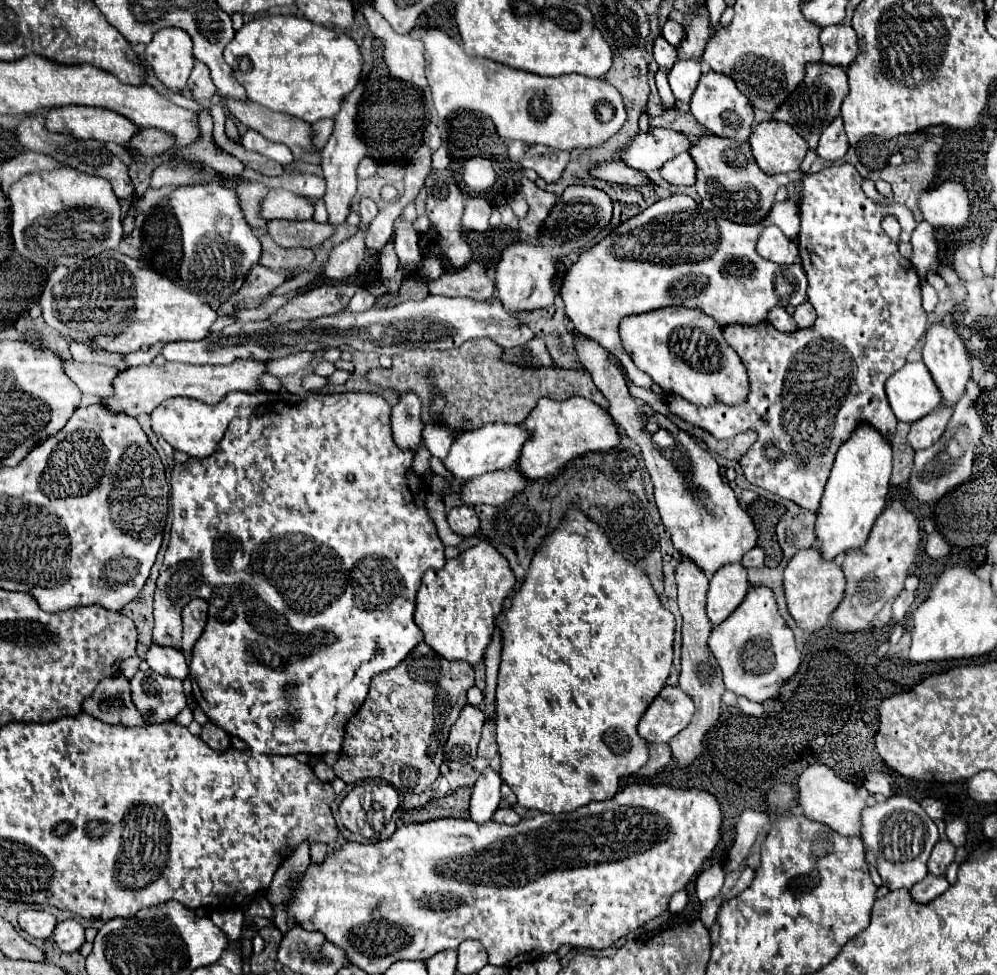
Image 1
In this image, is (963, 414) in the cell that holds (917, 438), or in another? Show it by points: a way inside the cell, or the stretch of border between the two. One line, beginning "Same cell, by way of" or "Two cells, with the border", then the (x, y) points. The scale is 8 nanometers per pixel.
Two cells, with the border (915, 452), (929, 449), (940, 440), (940, 437), (942, 437), (946, 430), (948, 421), (952, 418), (953, 408)

